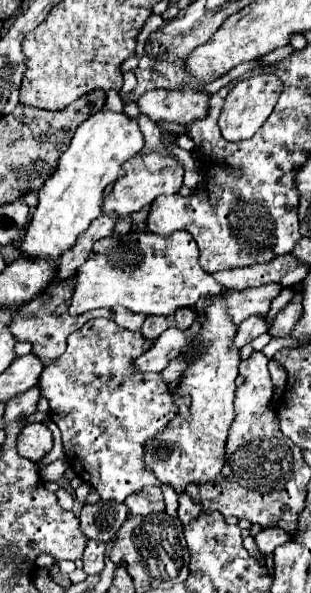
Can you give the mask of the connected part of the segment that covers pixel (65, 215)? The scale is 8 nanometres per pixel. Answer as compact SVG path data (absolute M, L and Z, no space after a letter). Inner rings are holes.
M98 111L92 117L88 117L74 133L68 149L60 155L60 161L48 181L44 181L42 189L38 189L38 205L36 211L26 227L24 237L16 243L20 253L30 259L52 259L58 261L58 257L72 249L76 243L76 237L84 233L90 223L102 215L102 193L108 183L114 183L122 173L122 163L136 157L140 149L144 147L144 137L138 129L136 119L128 119L124 113L112 113L112 111Z

